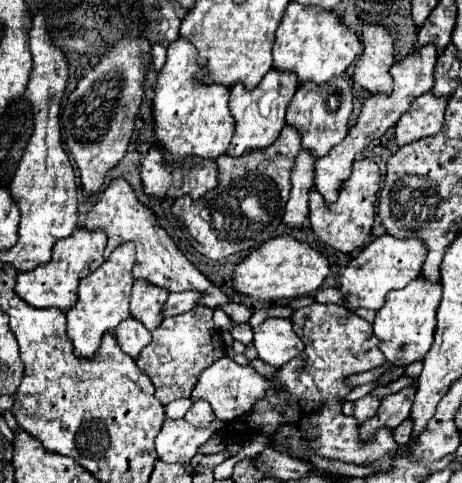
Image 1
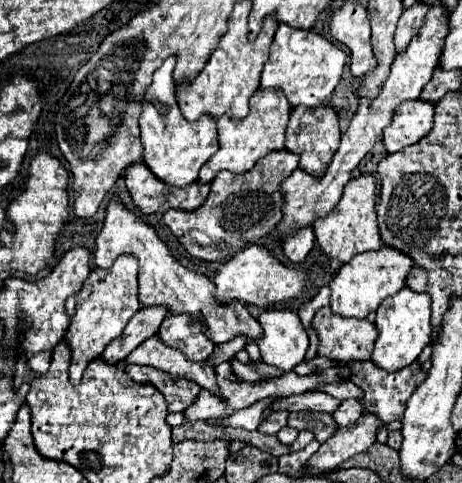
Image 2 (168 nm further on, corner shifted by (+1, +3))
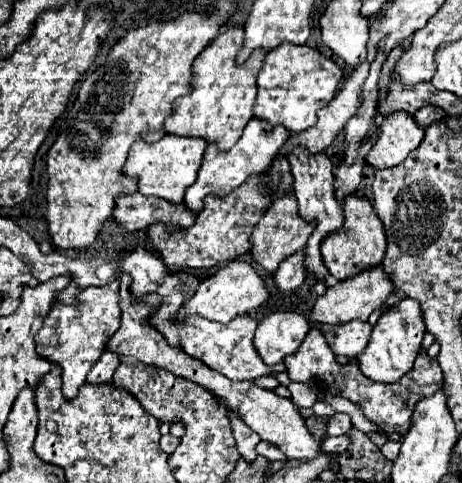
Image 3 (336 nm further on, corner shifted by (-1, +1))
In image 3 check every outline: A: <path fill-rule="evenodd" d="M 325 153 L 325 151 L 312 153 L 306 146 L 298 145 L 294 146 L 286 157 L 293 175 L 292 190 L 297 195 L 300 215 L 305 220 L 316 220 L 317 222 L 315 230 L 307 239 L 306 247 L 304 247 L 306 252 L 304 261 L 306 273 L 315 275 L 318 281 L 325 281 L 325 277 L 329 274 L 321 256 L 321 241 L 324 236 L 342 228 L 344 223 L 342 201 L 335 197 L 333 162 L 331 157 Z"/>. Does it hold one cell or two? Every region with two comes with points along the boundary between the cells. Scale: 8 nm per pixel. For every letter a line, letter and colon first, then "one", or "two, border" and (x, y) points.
A: one

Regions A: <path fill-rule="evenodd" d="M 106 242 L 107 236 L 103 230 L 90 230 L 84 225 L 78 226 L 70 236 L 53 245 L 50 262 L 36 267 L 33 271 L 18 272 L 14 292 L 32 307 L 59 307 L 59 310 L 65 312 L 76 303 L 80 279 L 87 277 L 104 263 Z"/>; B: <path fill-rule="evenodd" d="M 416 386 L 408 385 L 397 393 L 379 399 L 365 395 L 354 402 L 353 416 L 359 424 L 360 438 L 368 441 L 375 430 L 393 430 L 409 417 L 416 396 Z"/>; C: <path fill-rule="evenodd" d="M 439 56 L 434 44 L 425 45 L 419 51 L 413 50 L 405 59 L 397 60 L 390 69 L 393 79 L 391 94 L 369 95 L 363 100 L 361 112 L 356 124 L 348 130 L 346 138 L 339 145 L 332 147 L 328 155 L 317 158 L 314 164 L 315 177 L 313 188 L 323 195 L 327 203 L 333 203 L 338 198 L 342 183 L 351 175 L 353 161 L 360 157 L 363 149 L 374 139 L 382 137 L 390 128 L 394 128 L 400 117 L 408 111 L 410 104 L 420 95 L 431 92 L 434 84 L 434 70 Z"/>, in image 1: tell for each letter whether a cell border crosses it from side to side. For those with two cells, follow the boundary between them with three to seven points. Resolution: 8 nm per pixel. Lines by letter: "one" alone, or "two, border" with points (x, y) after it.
A: one
B: two, border (383, 400), (374, 417), (359, 424)
C: one

